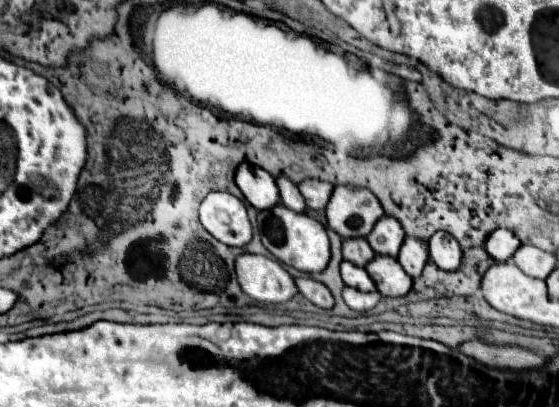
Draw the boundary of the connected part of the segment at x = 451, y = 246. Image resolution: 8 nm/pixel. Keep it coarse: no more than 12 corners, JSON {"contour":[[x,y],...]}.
{"contour":[[435,232],[429,256],[445,272],[455,272],[463,252],[451,234]]}

